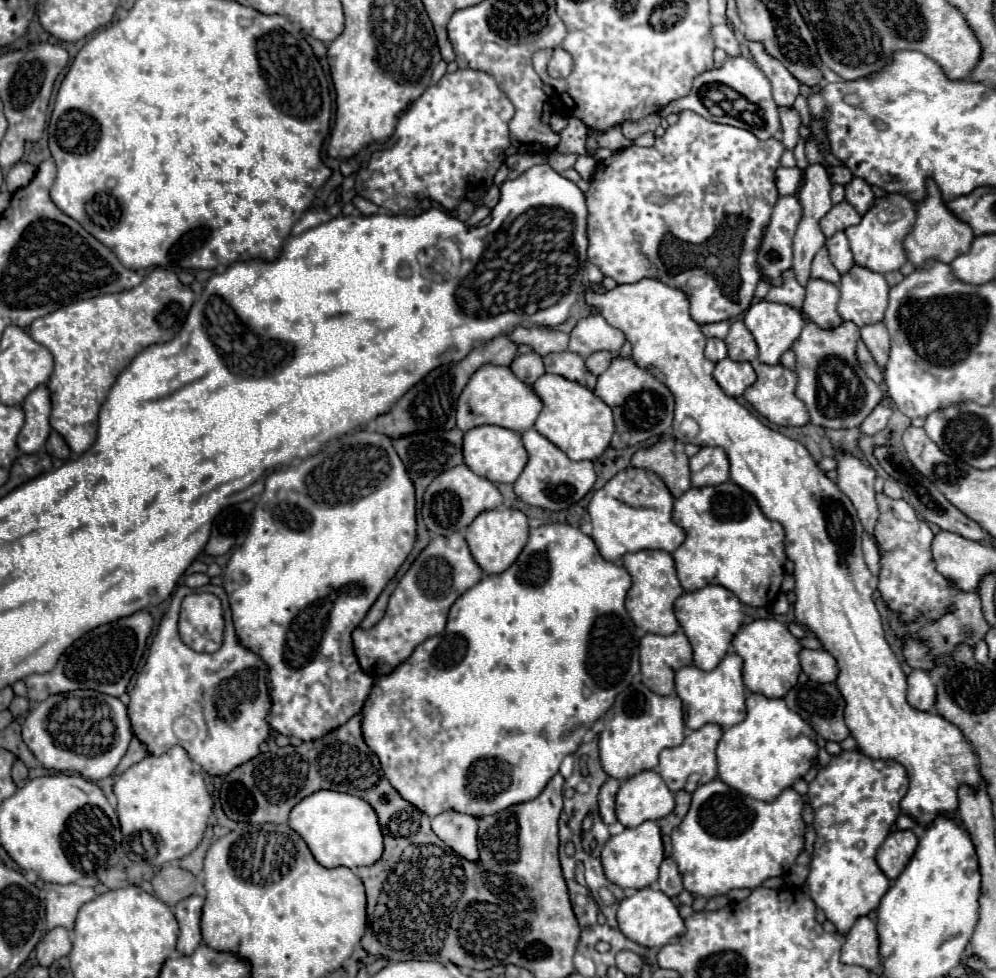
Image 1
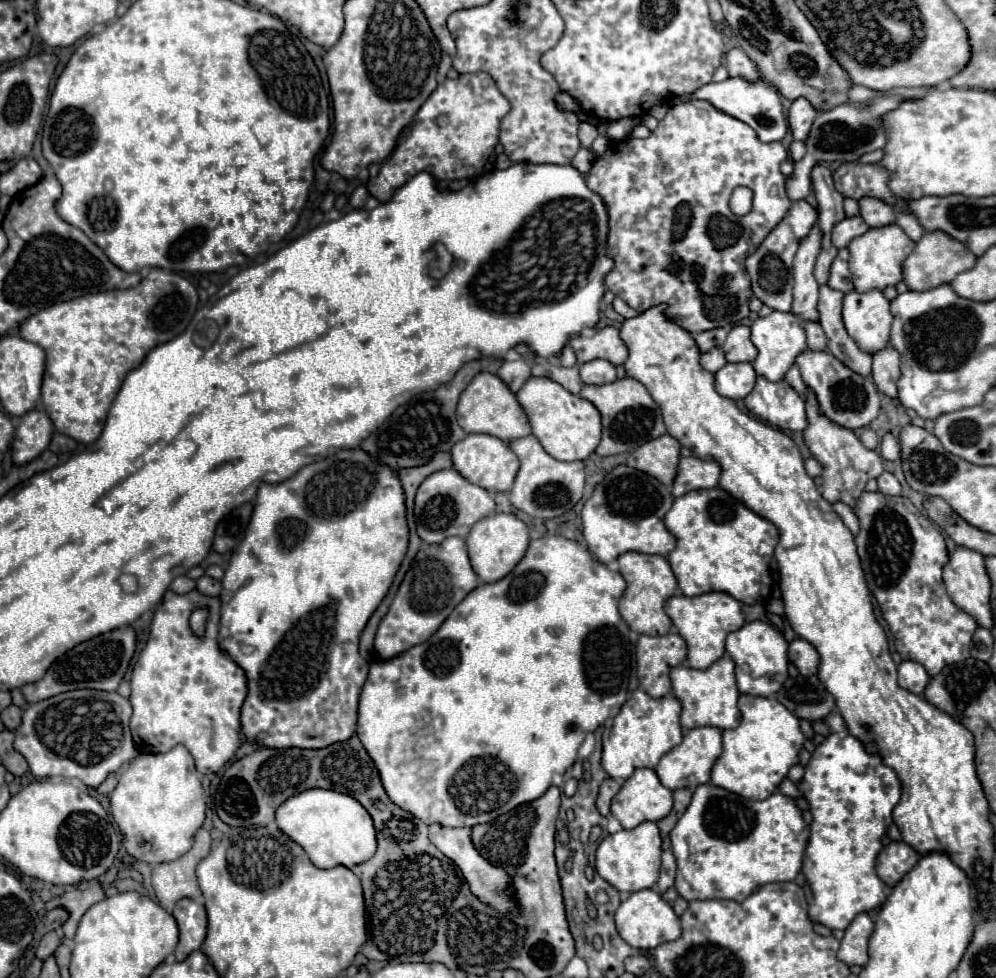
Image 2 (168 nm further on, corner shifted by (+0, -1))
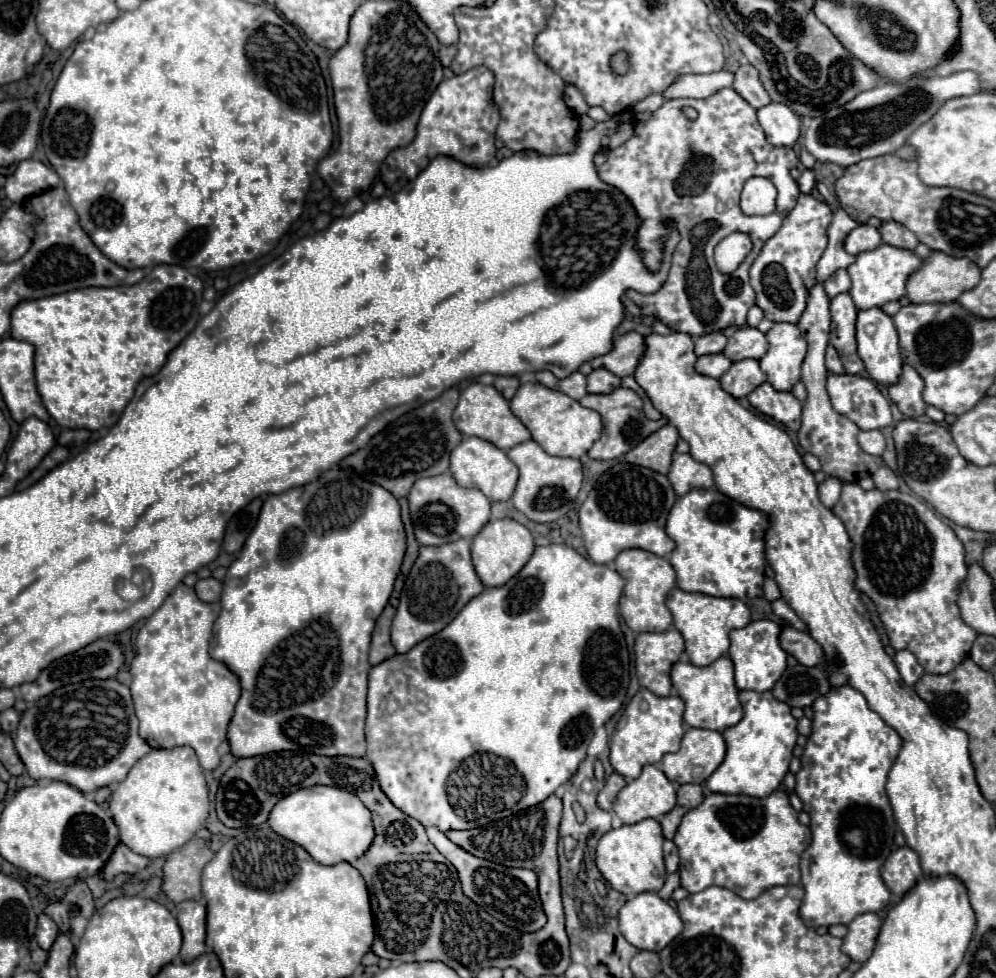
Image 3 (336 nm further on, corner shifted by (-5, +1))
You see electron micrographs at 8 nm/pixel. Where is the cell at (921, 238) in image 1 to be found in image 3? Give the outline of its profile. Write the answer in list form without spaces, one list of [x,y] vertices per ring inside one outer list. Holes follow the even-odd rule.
[[[930,251],[922,265],[908,277],[906,291],[912,303],[928,301],[956,301],[962,291],[972,289],[980,281],[980,269],[968,257],[952,257],[942,251]]]

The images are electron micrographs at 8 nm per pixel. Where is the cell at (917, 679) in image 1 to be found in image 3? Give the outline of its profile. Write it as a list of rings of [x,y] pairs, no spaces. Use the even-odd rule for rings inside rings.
[[[898,651],[898,653],[894,655],[894,661],[896,661],[896,667],[898,667],[904,683],[910,685],[910,687],[914,687],[914,685],[918,683],[918,679],[924,675],[924,667],[922,667],[922,665],[918,663],[918,659],[916,659],[912,653],[908,653],[908,651]]]

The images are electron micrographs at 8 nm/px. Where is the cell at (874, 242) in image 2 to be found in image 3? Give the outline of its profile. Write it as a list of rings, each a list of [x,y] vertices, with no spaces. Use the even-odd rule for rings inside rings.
[[[882,243],[880,247],[872,251],[864,251],[856,257],[856,261],[848,267],[848,273],[852,277],[850,295],[858,309],[870,309],[870,307],[882,307],[888,301],[900,299],[906,295],[906,279],[910,273],[914,273],[920,267],[920,257],[912,249],[892,247]]]

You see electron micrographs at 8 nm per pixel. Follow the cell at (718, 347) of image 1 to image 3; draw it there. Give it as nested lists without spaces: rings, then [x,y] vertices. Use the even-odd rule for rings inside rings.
[[[714,353],[714,355],[702,355],[696,361],[696,371],[700,375],[708,375],[708,377],[722,377],[728,369],[730,369],[732,361],[728,357],[724,357],[722,353]]]

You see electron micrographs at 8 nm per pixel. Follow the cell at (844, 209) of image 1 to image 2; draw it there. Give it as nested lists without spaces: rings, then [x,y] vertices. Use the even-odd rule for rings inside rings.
[[[847,217],[847,219],[839,221],[833,227],[833,231],[831,231],[833,245],[837,249],[843,249],[843,247],[847,247],[851,243],[851,239],[855,239],[855,237],[867,233],[867,231],[869,231],[869,227],[867,227],[867,223],[861,217]]]

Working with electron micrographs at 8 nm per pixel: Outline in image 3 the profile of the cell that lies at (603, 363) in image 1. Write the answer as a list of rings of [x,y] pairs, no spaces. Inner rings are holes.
[[[604,367],[588,375],[588,393],[610,393],[616,387],[620,387],[620,377]]]

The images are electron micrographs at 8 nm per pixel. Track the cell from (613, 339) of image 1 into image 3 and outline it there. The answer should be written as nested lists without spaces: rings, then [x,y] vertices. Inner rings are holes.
[[[630,331],[624,333],[620,337],[614,337],[612,343],[612,351],[600,357],[594,357],[590,363],[594,369],[604,367],[612,373],[616,373],[618,377],[626,377],[626,375],[634,375],[634,369],[638,365],[638,359],[644,351],[644,337]]]

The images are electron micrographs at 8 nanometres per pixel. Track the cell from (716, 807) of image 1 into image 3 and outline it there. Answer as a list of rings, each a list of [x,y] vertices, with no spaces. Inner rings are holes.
[[[774,791],[766,799],[710,793],[698,807],[690,809],[682,817],[682,823],[674,835],[674,843],[680,851],[680,887],[684,887],[688,893],[698,893],[710,885],[718,885],[734,891],[742,899],[754,899],[762,891],[776,885],[798,885],[800,855],[810,845],[810,841],[810,829],[798,821],[798,813],[792,809],[788,795],[782,791]]]

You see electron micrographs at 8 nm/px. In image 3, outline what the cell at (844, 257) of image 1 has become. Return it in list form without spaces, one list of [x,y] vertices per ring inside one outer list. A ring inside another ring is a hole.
[[[838,269],[828,281],[824,281],[824,289],[826,289],[826,295],[828,295],[830,299],[832,299],[834,295],[838,295],[838,293],[848,291],[850,285],[852,285],[852,281],[850,281],[850,275],[848,275],[846,269]]]

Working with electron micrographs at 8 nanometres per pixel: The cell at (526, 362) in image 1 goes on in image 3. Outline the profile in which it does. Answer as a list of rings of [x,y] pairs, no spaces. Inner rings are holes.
[[[498,375],[498,377],[494,379],[494,387],[496,387],[506,399],[512,399],[514,393],[518,391],[518,387],[520,387],[520,381],[518,381],[518,377],[504,377],[504,375]]]

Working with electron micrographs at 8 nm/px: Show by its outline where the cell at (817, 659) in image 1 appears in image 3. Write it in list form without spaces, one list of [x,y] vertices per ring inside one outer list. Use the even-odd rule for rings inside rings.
[[[794,627],[782,629],[780,645],[788,655],[792,655],[804,667],[816,667],[822,661],[822,655],[824,655],[818,641],[814,641],[804,631],[796,631]]]

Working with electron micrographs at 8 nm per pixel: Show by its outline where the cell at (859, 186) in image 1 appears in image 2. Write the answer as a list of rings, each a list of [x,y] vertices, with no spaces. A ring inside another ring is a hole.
[[[863,197],[859,201],[859,207],[861,207],[861,217],[869,227],[887,227],[895,223],[895,211],[879,199]]]

